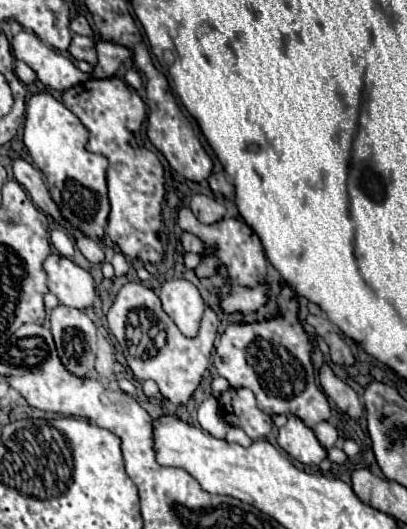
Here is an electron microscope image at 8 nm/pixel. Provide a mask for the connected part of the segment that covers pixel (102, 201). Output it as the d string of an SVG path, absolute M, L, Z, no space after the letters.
M42 92L34 94L26 106L24 120L24 144L34 160L34 164L44 172L50 196L58 206L62 218L84 236L102 242L108 224L108 188L106 188L106 168L108 160L100 154L86 150L88 128L54 96Z

